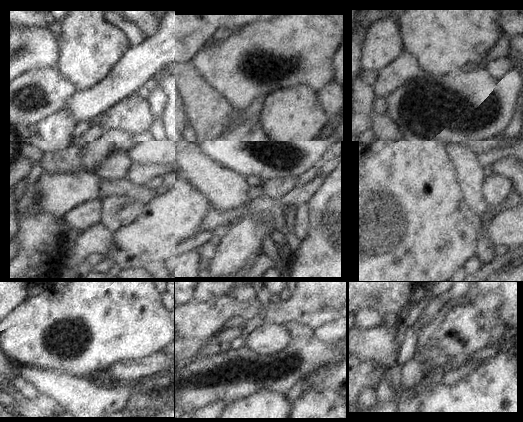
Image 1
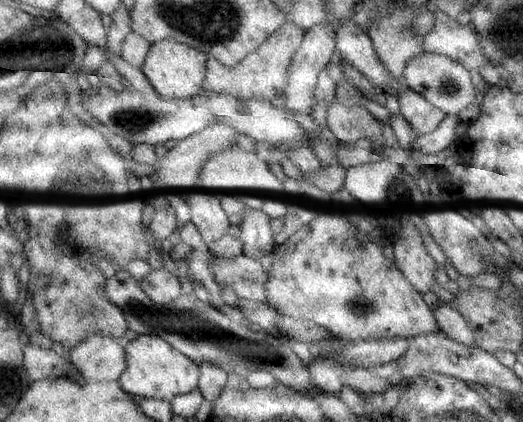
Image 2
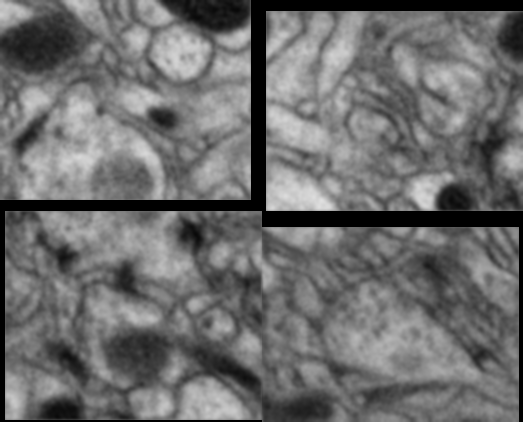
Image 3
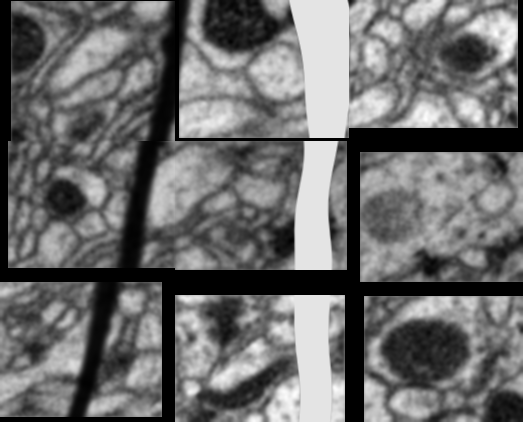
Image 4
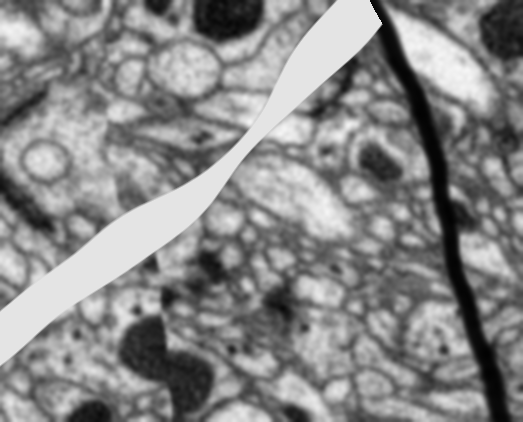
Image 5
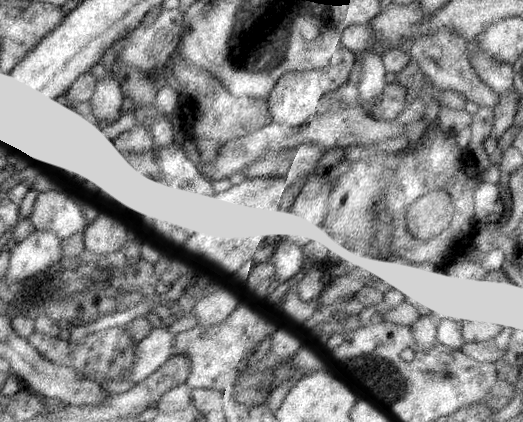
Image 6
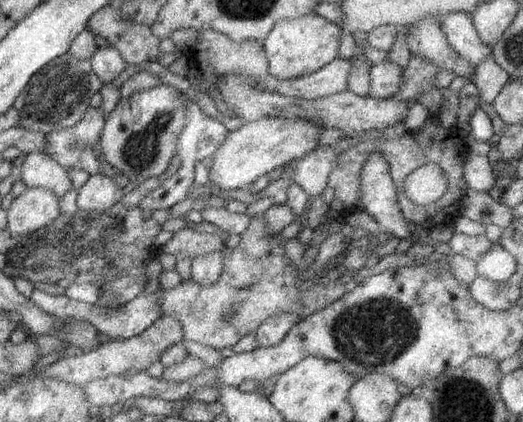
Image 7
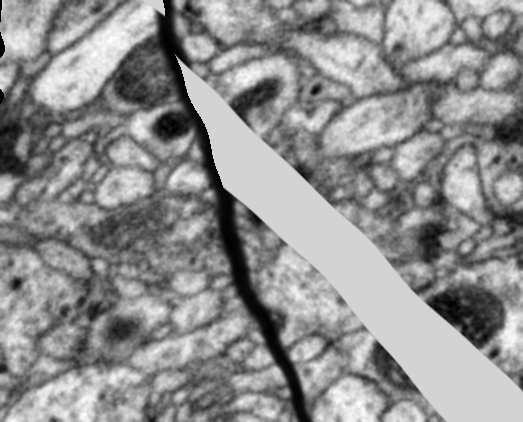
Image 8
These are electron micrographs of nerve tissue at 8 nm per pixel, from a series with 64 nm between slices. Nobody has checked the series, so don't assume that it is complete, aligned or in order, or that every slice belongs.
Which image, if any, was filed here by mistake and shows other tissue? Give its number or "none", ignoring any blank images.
none

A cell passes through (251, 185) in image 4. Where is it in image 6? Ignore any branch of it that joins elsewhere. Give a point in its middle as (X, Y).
(311, 208)

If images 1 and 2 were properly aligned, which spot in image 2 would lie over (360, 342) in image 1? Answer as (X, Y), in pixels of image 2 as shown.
(65, 278)

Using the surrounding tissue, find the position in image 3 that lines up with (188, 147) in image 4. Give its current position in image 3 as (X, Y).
(271, 157)

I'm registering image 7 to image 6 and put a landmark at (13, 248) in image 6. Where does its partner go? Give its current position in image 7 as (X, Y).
(7, 212)

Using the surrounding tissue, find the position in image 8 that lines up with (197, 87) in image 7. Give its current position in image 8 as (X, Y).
(311, 56)

